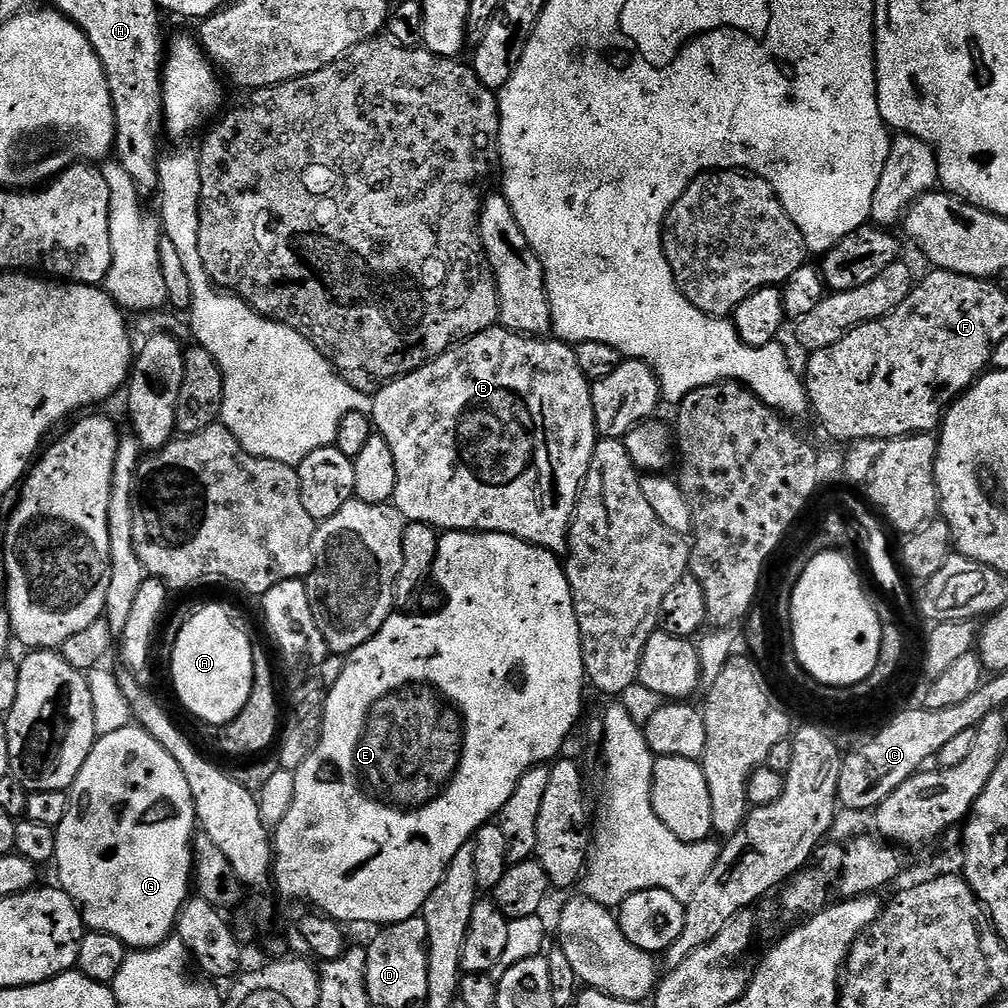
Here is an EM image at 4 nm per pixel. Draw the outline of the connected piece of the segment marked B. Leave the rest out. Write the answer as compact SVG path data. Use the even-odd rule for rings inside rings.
M497 326L482 330L482 334L474 334L466 340L460 341L454 348L448 349L438 358L434 358L428 364L423 364L418 370L410 374L400 376L397 380L392 380L389 384L384 384L372 396L372 411L370 413L375 431L384 439L386 446L390 446L390 454L394 454L394 494L391 503L404 515L405 521L413 524L428 524L431 528L445 532L497 532L498 534L510 534L519 540L525 540L527 544L536 544L539 548L546 549L547 552L563 553L568 546L568 531L572 525L572 516L576 513L576 503L580 501L580 487L584 484L584 479L588 473L588 467L592 461L592 455L596 449L596 423L594 422L594 402L592 401L592 385L582 374L582 366L578 366L576 349L573 345L564 343L563 340L555 338L537 338L535 336L521 336L518 332L511 332L509 328Z

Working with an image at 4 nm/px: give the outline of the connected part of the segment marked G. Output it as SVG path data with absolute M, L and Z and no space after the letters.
M129 726L122 730L114 730L114 734L106 734L97 739L96 744L90 750L90 758L86 758L86 766L82 766L78 778L68 792L66 818L62 818L62 822L55 830L56 859L54 869L56 868L57 874L60 875L59 887L63 888L64 893L77 904L80 917L91 931L110 934L132 950L153 948L173 935L180 908L188 900L190 885L194 880L192 874L192 841L198 832L198 821L194 798L190 794L190 782L186 782L186 774L182 774L182 766L178 766L178 762L174 762L174 758L170 754L166 754L163 746L149 732L139 726Z

